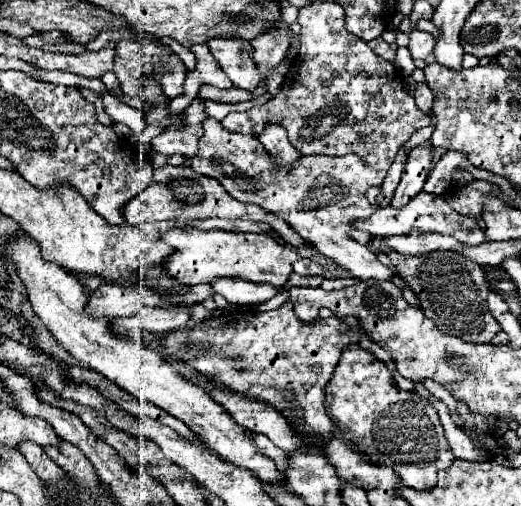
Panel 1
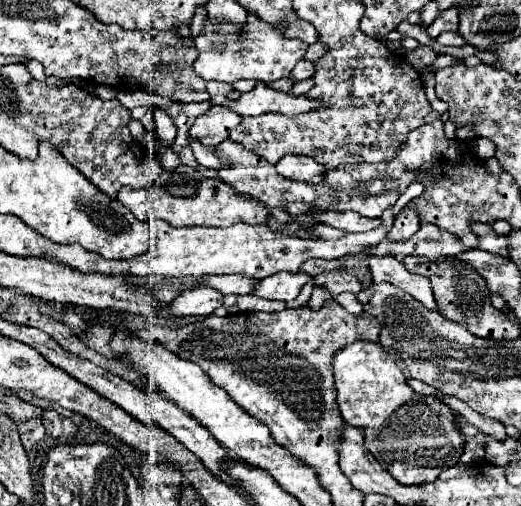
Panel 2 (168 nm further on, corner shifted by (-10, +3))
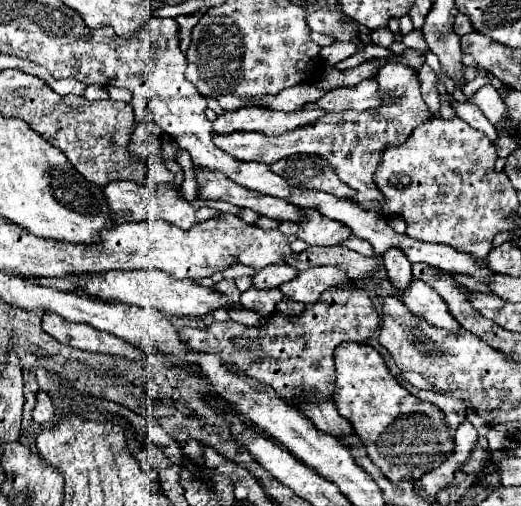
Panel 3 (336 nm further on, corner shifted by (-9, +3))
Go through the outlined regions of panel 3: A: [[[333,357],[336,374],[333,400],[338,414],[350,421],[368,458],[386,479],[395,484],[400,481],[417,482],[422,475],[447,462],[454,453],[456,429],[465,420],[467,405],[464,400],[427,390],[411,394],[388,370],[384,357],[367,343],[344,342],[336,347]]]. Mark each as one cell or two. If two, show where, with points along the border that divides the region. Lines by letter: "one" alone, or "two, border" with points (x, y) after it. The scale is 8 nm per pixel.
A: two, border (413, 395), (435, 404), (442, 411), (446, 425), (449, 428), (449, 435), (452, 438)

